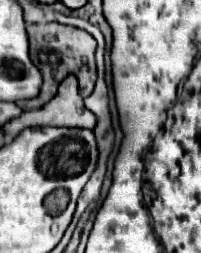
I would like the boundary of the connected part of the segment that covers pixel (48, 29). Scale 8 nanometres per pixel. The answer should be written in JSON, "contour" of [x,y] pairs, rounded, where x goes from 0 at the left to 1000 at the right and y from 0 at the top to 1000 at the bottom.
{"contour":[[[149,95],[139,111],[139,158],[149,158],[149,237],[159,253],[199,277],[209,292],[209,348],[179,387],[149,395],[90,395],[80,411],[109,435],[169,435],[209,427],[249,387],[269,387],[289,332],[338,300],[368,292],[398,324],[398,379],[428,387],[468,356],[478,324],[478,253],[468,253],[468,198],[478,198],[478,158],[368,103],[318,103],[318,95]]]}

